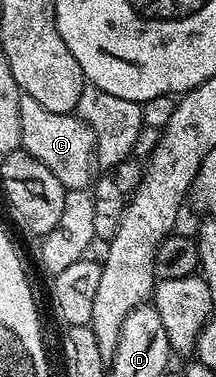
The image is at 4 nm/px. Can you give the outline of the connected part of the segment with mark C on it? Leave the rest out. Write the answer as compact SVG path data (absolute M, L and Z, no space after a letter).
M20 94L21 101L21 137L22 150L28 151L33 158L41 161L57 181L68 189L83 189L88 186L91 174L97 171L95 158L95 138L89 125L83 122L78 115L72 113L49 113L45 105L33 101L33 97Z

